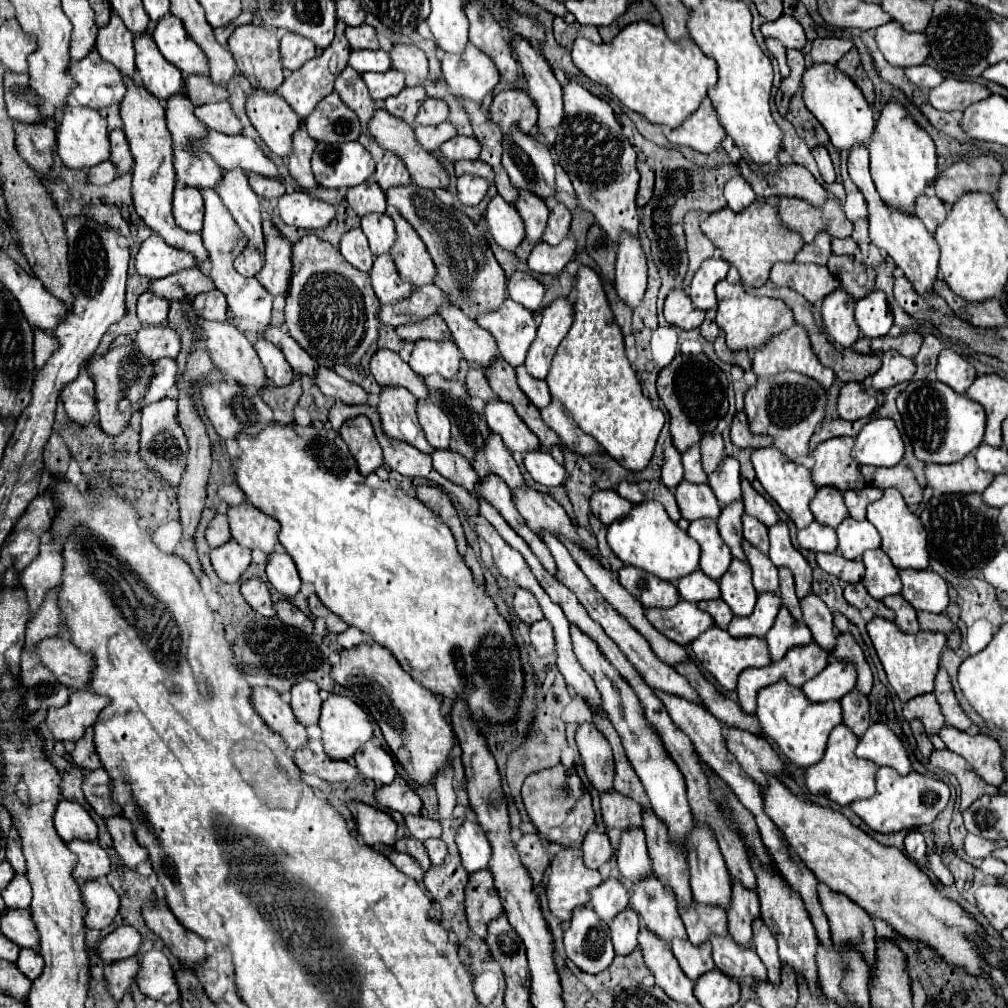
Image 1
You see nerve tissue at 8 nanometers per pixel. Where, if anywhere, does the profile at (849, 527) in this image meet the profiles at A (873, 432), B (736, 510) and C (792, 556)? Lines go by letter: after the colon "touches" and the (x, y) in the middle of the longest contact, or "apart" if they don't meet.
A: apart
B: apart
C: apart

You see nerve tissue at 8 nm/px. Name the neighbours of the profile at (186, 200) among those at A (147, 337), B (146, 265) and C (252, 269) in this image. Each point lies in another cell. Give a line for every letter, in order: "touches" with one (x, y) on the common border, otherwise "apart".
A: apart
B: apart
C: apart

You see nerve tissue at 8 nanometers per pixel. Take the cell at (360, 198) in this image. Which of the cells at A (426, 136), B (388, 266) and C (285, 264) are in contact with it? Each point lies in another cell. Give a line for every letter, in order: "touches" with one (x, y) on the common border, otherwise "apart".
A: apart
B: apart
C: apart

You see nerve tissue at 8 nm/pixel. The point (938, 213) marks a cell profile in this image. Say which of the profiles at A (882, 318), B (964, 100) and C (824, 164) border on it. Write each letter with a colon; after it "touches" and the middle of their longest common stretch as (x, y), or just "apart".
A: apart
B: apart
C: apart

